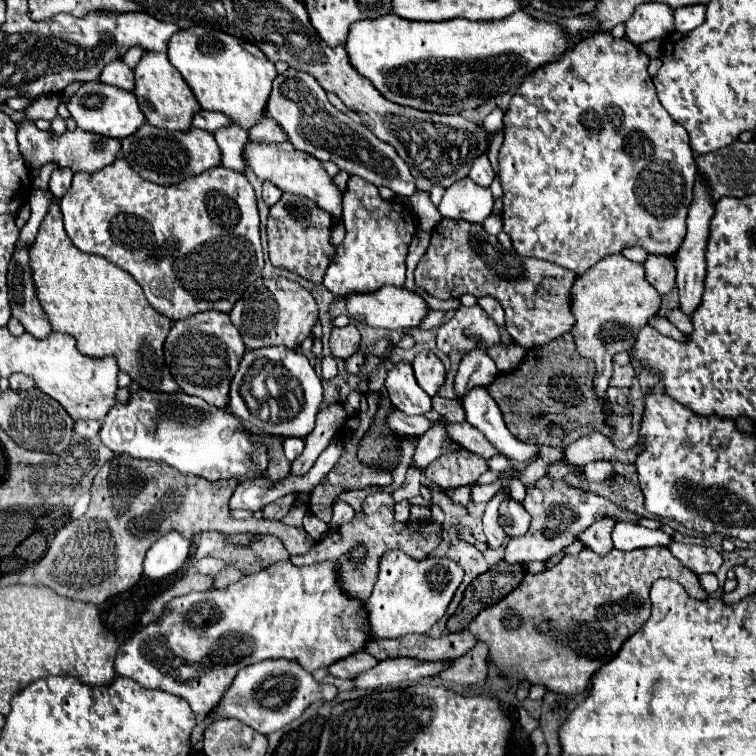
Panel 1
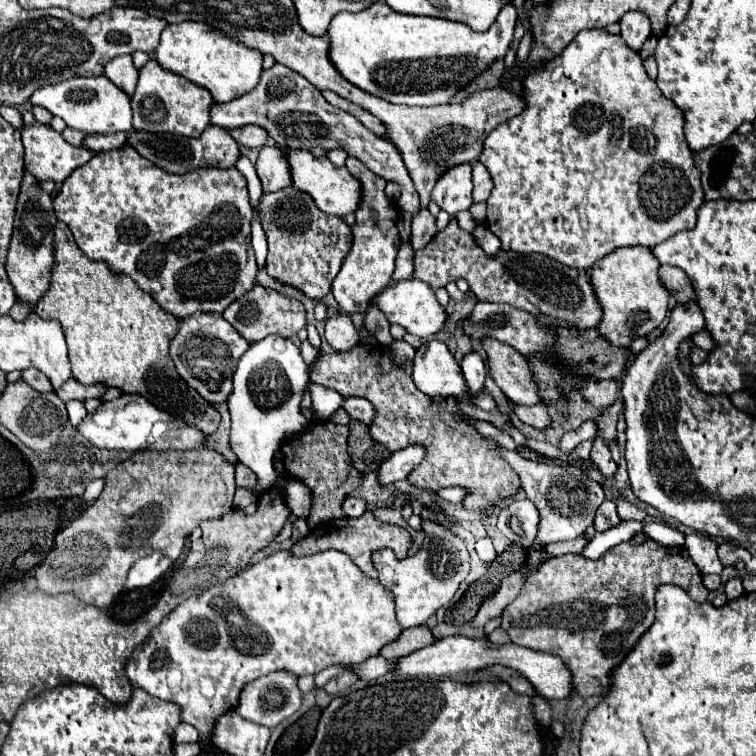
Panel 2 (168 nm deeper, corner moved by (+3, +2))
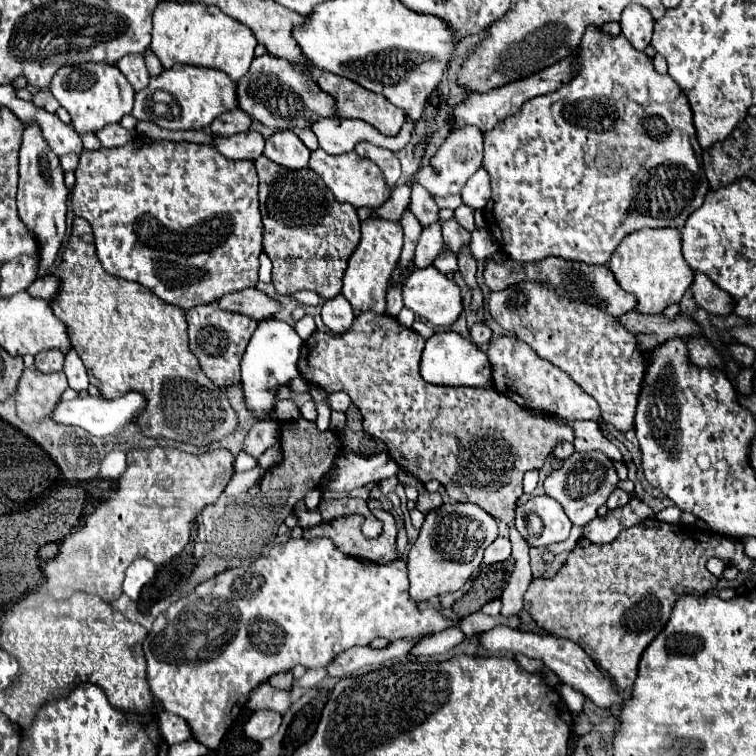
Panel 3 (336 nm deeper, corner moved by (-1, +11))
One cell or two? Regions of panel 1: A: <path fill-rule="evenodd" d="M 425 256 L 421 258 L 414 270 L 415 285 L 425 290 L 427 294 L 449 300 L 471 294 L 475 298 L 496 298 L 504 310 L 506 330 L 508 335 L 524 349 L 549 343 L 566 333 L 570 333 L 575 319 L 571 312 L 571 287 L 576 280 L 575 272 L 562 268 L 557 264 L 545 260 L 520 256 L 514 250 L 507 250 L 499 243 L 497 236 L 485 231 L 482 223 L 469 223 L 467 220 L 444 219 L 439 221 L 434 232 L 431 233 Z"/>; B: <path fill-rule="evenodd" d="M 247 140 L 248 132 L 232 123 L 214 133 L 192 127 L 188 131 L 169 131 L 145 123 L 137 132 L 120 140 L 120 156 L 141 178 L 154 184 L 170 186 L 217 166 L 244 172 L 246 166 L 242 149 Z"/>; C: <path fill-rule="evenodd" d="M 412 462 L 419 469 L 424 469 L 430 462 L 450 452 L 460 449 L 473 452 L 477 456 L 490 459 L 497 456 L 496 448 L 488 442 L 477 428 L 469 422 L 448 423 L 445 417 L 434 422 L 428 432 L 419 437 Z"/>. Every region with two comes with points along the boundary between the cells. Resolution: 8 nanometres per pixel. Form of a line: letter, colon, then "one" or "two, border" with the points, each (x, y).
A: one
B: two, border (213, 133), (212, 135), (220, 151), (220, 165)
C: two, border (447, 422), (445, 430), (462, 448)

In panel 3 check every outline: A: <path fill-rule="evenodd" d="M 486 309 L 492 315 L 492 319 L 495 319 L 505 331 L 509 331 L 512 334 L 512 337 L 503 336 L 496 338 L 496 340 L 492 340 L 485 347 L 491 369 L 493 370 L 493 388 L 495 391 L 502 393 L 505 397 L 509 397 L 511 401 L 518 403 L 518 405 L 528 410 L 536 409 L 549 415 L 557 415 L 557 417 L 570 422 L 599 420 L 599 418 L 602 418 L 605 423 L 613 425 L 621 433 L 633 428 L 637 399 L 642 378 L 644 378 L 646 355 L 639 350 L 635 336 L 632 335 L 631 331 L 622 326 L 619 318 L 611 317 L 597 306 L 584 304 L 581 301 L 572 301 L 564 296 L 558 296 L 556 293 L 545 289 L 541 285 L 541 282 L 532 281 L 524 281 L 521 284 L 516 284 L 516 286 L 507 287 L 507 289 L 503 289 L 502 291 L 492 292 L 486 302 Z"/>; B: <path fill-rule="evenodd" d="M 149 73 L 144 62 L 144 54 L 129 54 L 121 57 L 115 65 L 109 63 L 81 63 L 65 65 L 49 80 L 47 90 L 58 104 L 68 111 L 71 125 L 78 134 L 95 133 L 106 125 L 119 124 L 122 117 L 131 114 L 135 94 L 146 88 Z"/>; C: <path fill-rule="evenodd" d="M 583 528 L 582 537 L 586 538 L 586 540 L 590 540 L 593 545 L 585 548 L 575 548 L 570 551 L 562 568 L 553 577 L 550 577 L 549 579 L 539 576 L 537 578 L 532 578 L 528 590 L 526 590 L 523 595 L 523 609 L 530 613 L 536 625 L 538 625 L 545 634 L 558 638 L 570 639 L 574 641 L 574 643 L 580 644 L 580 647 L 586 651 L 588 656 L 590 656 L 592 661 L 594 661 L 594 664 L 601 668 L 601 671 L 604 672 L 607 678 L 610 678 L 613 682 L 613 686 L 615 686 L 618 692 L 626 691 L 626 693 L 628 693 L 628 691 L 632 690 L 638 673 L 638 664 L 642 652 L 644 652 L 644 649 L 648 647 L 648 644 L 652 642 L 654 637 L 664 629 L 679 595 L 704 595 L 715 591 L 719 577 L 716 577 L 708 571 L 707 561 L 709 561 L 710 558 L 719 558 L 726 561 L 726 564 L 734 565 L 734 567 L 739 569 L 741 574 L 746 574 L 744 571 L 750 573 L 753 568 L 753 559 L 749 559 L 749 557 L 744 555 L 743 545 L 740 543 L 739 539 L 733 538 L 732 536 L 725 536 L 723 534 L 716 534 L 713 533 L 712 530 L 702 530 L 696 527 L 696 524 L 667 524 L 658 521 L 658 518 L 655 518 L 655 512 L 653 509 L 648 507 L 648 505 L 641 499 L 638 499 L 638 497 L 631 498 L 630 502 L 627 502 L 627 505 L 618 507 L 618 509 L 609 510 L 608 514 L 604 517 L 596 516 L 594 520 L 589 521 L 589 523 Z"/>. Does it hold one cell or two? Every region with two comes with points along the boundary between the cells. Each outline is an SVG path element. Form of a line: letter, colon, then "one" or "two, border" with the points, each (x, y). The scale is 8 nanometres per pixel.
A: two, border (512, 336), (527, 344), (539, 356), (565, 372), (597, 403), (601, 417)
B: two, border (116, 64), (115, 66), (136, 92)
C: two, border (654, 518), (646, 518), (624, 528), (610, 542), (593, 544)

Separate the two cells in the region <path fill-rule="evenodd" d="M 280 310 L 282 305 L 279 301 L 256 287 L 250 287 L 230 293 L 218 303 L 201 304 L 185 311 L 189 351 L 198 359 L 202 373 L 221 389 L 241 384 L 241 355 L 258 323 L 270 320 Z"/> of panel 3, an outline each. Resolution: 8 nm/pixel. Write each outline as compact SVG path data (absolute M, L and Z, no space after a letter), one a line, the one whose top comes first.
M256 287L228 294L228 296L219 299L218 306L223 311L247 315L247 317L251 317L258 323L270 320L274 313L282 310L282 305L279 301L272 299L270 295L260 289L256 289Z
M218 303L197 305L185 311L189 351L198 359L199 369L216 385L224 389L241 384L241 355L250 342L258 322L247 315L223 311Z

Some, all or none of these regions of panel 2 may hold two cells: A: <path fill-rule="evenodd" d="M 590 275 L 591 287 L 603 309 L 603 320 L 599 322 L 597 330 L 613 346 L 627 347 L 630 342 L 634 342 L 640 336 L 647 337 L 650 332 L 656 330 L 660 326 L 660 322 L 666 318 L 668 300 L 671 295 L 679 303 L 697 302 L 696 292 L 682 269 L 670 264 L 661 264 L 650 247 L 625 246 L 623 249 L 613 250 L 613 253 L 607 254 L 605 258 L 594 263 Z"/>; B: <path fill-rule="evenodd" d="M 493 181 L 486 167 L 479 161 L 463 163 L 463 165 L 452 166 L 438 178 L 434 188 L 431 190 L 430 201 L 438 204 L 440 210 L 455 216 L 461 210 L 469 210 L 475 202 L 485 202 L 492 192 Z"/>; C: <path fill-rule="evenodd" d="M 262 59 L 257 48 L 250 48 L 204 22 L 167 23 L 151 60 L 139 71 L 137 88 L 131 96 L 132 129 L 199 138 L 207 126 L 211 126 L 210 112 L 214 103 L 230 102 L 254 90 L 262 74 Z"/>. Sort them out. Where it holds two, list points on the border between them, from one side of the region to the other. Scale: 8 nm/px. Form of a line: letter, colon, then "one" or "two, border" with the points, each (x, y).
A: two, border (661, 264), (658, 269), (658, 277), (670, 295)
B: two, border (471, 163), (471, 197), (473, 202)
C: two, border (152, 58), (163, 68), (177, 73), (205, 88), (214, 102)

